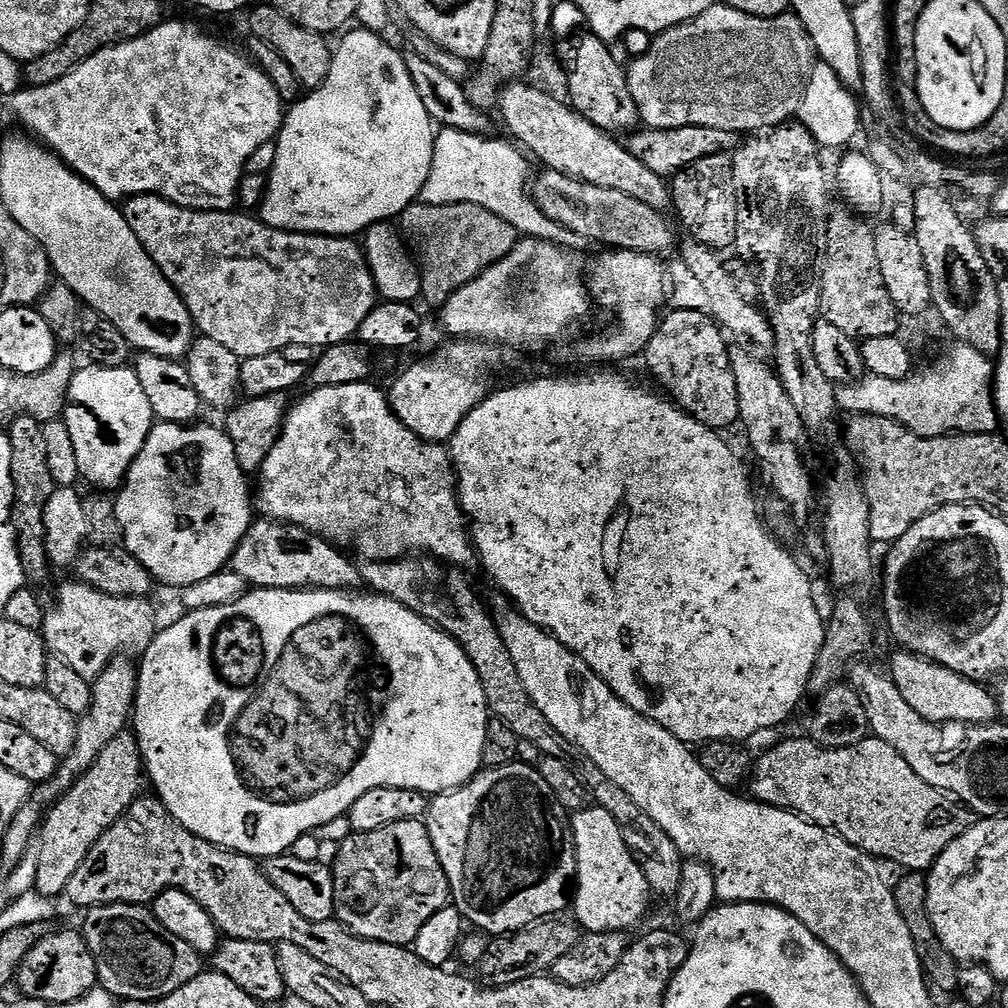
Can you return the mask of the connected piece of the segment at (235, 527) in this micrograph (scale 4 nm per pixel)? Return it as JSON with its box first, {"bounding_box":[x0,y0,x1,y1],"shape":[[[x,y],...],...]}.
{"bounding_box":[114,422,254,590],"shape":[[[196,422],[191,426],[157,423],[146,438],[138,458],[130,466],[130,470],[125,476],[124,483],[118,492],[120,497],[116,496],[114,500],[118,522],[121,523],[121,529],[124,532],[123,547],[127,548],[131,556],[138,558],[138,562],[142,562],[142,566],[146,566],[146,570],[152,575],[153,581],[160,583],[161,580],[162,583],[176,588],[175,590],[189,588],[194,586],[196,582],[203,582],[206,578],[210,578],[210,574],[225,571],[229,567],[232,555],[236,553],[236,548],[248,532],[248,527],[254,522],[254,496],[251,491],[248,493],[249,477],[242,470],[242,466],[238,466],[238,458],[234,454],[234,442],[230,442],[228,433],[223,427],[211,428],[210,425],[204,423]]]}

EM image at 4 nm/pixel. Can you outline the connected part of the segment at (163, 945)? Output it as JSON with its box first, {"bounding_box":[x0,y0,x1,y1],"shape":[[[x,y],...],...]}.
{"bounding_box":[82,904,202,1001],"shape":[[[107,904],[101,908],[89,908],[82,927],[84,941],[90,946],[90,954],[94,954],[94,962],[98,966],[98,984],[117,1001],[157,1000],[166,998],[166,994],[174,994],[186,982],[190,982],[202,971],[202,957],[195,952],[182,938],[174,938],[158,918],[144,906],[139,904]]]}

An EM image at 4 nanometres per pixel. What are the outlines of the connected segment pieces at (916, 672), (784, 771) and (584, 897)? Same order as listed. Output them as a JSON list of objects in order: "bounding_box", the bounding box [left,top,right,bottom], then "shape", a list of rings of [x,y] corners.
[{"bounding_box":[890,651,1000,724],"shape":[[[897,651],[897,656],[892,660],[890,675],[894,686],[906,703],[931,724],[991,724],[999,717],[1000,707],[996,704],[995,695],[987,692],[983,683],[967,680],[965,676],[943,668],[932,660],[913,656],[911,652]]]},{"bounding_box":[750,735,974,873],"shape":[[[869,735],[867,740],[845,748],[823,748],[811,738],[804,740],[784,740],[764,752],[754,760],[750,773],[752,784],[751,799],[759,800],[787,812],[794,812],[803,820],[817,824],[827,830],[846,838],[850,846],[862,850],[866,854],[881,861],[893,860],[898,867],[908,872],[923,873],[966,830],[974,823],[974,816],[963,804],[953,797],[939,792],[934,786],[922,782],[914,770],[910,770],[910,762],[877,736]]]},{"bounding_box":[570,806,650,933],"shape":[[[593,806],[575,813],[570,827],[576,843],[576,879],[574,881],[574,919],[585,933],[622,932],[627,933],[648,912],[650,889],[632,851],[626,846],[622,830],[605,808]]]}]

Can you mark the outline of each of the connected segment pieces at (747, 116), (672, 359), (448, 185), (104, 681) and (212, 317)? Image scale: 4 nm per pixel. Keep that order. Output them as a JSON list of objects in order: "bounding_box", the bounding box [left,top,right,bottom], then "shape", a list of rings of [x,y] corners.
[{"bounding_box":[626,2,817,134],"shape":[[[716,2],[698,14],[698,18],[659,33],[650,50],[635,57],[626,71],[630,94],[634,94],[640,124],[644,128],[714,126],[714,130],[756,134],[789,123],[799,113],[817,62],[816,47],[812,45],[806,26],[802,26],[795,14],[758,18]]]},{"bounding_box":[642,308,740,430],"shape":[[[680,308],[670,312],[669,316],[667,313],[656,325],[656,332],[642,353],[642,360],[648,363],[653,378],[669,392],[667,395],[671,403],[681,412],[688,413],[708,428],[725,430],[724,428],[730,427],[732,423],[735,425],[740,418],[738,387],[735,385],[734,372],[730,366],[728,357],[730,344],[729,341],[724,341],[725,333],[707,312]]]},{"bounding_box":[419,128,566,244],"shape":[[[444,128],[436,137],[430,174],[419,199],[430,206],[482,206],[482,210],[490,210],[490,214],[506,218],[506,222],[510,222],[510,226],[514,226],[521,237],[560,244],[566,236],[564,228],[546,218],[530,195],[529,157],[515,143],[492,138],[488,134],[475,136],[462,130]]]},{"bounding_box":[35,654,137,806],"shape":[[[121,654],[109,662],[98,679],[91,681],[92,705],[87,714],[79,717],[78,735],[71,754],[63,757],[62,763],[57,767],[56,776],[52,780],[47,780],[35,789],[35,799],[40,799],[44,806],[55,804],[83,776],[84,771],[98,758],[98,754],[106,750],[108,743],[113,738],[118,738],[118,734],[122,734],[129,727],[136,707],[137,675],[137,661]]]},{"bounding_box":[122,196,378,360],"shape":[[[130,196],[123,201],[122,211],[130,230],[134,230],[138,242],[142,242],[146,254],[150,254],[158,270],[171,282],[174,290],[182,298],[182,302],[186,302],[186,310],[190,310],[192,323],[196,325],[197,333],[206,338],[214,338],[214,342],[234,350],[234,354],[238,354],[244,360],[271,352],[283,352],[286,346],[314,346],[317,350],[323,350],[332,348],[336,344],[349,343],[359,333],[366,314],[370,314],[370,310],[378,303],[371,266],[368,264],[363,247],[355,239],[343,236],[309,236],[306,232],[283,232],[272,228],[252,214],[241,214],[236,210],[199,212],[193,208],[183,208],[174,202],[163,200],[160,196]]]}]

